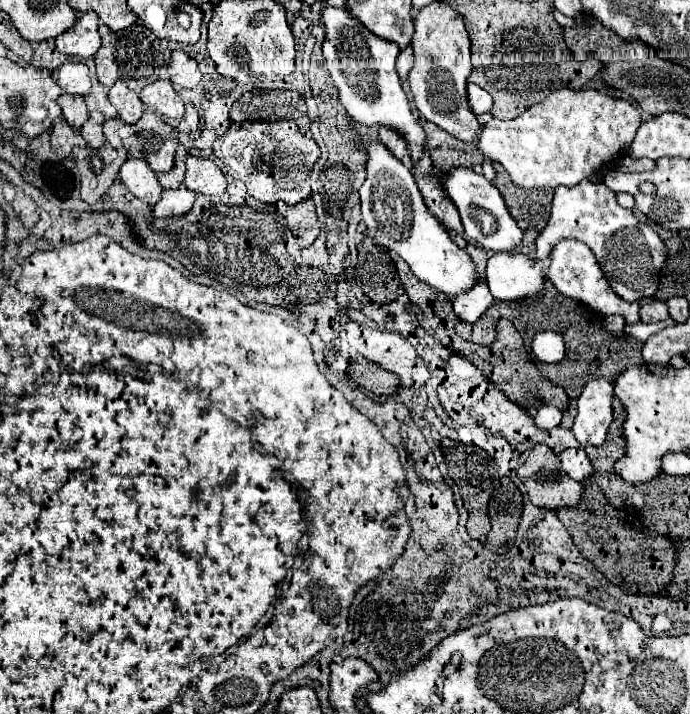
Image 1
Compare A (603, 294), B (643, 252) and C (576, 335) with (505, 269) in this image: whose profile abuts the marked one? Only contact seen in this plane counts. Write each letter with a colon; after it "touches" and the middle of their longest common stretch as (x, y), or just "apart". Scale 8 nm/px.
A: touches (547, 268)
B: touches (542, 259)
C: touches (538, 294)

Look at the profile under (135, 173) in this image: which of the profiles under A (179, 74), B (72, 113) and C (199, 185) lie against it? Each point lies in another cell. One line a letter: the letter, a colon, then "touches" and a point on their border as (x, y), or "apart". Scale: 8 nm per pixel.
A: apart
B: apart
C: apart

